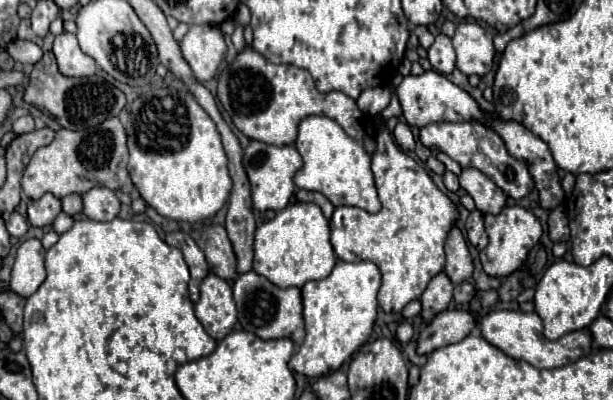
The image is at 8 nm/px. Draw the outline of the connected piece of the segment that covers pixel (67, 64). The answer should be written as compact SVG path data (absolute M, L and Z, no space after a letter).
M70 32L56 36L54 56L64 76L92 76L96 72L96 62L80 50L76 36Z

